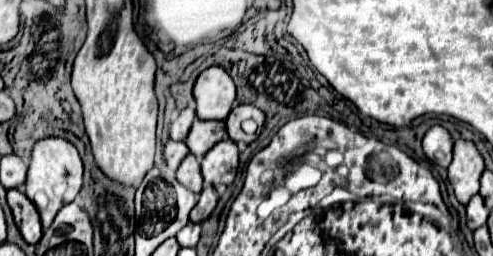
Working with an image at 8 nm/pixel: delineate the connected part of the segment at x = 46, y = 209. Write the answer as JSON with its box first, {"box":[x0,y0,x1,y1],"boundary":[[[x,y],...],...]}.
{"box":[25,137,83,231],"boundary":[[[49,137],[49,139],[41,139],[41,141],[35,143],[29,173],[27,173],[27,181],[25,181],[25,191],[27,191],[27,197],[35,203],[39,215],[41,215],[43,231],[49,229],[57,211],[65,203],[71,203],[75,199],[75,195],[81,189],[81,183],[83,183],[83,163],[81,163],[81,157],[79,157],[77,149],[69,141]]]}

